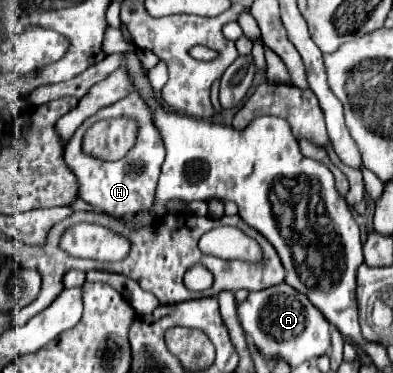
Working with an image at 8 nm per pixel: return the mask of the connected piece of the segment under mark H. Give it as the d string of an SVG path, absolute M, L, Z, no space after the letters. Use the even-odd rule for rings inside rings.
M132 92L130 96L122 98L120 102L98 110L92 118L88 118L78 130L76 134L70 138L70 142L64 148L64 162L70 166L70 170L74 172L76 180L78 180L78 196L108 212L108 214L116 214L116 216L124 216L124 214L136 214L136 212L146 212L150 210L152 202L154 202L154 190L156 190L156 182L160 176L160 166L164 162L166 156L166 148L162 144L162 134L158 132L158 126L154 124L154 114L148 108L148 104L142 100L142 96L138 96L138 92ZM140 110L144 110L144 118L140 118ZM118 116L128 116L128 118L136 118L140 122L140 136L138 142L134 144L134 148L116 162L108 162L108 160L98 160L92 156L86 156L82 152L82 136L84 132L102 118L118 118Z

